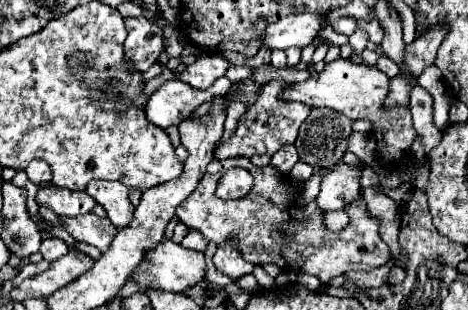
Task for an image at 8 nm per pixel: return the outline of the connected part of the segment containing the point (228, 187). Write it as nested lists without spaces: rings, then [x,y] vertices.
[[[229,169],[217,185],[217,197],[221,199],[241,199],[253,187],[253,177],[247,169]]]

